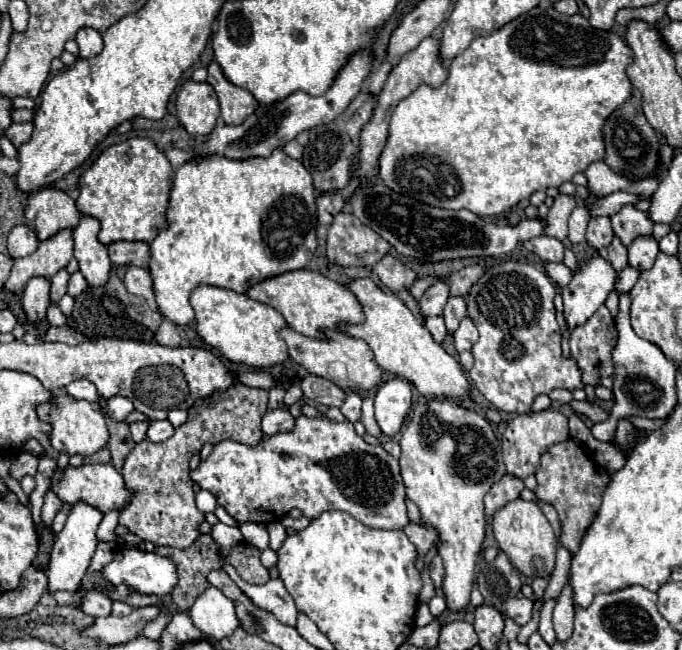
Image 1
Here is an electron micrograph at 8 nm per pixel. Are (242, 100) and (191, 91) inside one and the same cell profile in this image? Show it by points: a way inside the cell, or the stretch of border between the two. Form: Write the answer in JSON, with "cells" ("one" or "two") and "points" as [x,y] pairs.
{"cells":"two","points":[[206,81],[214,88],[214,91],[217,93],[217,98],[219,99],[220,104],[220,120]]}

